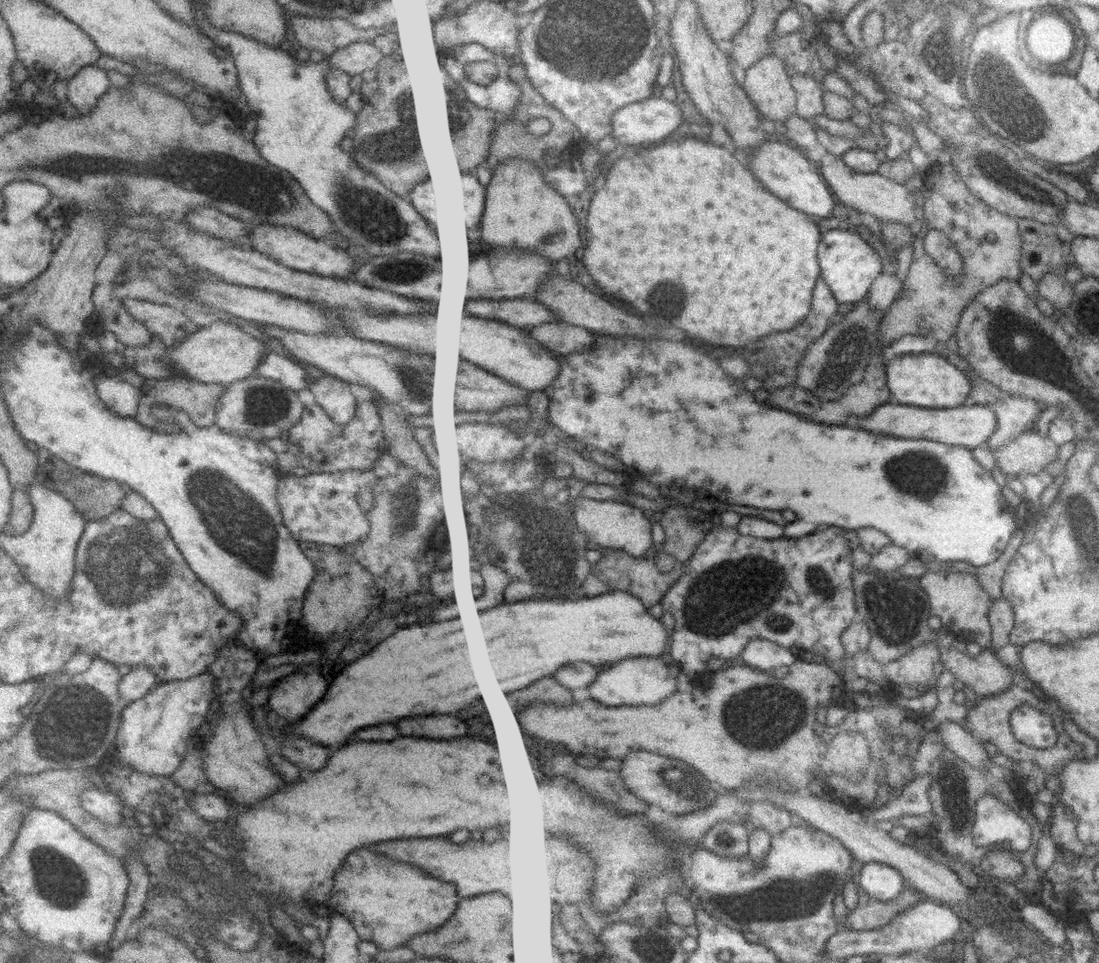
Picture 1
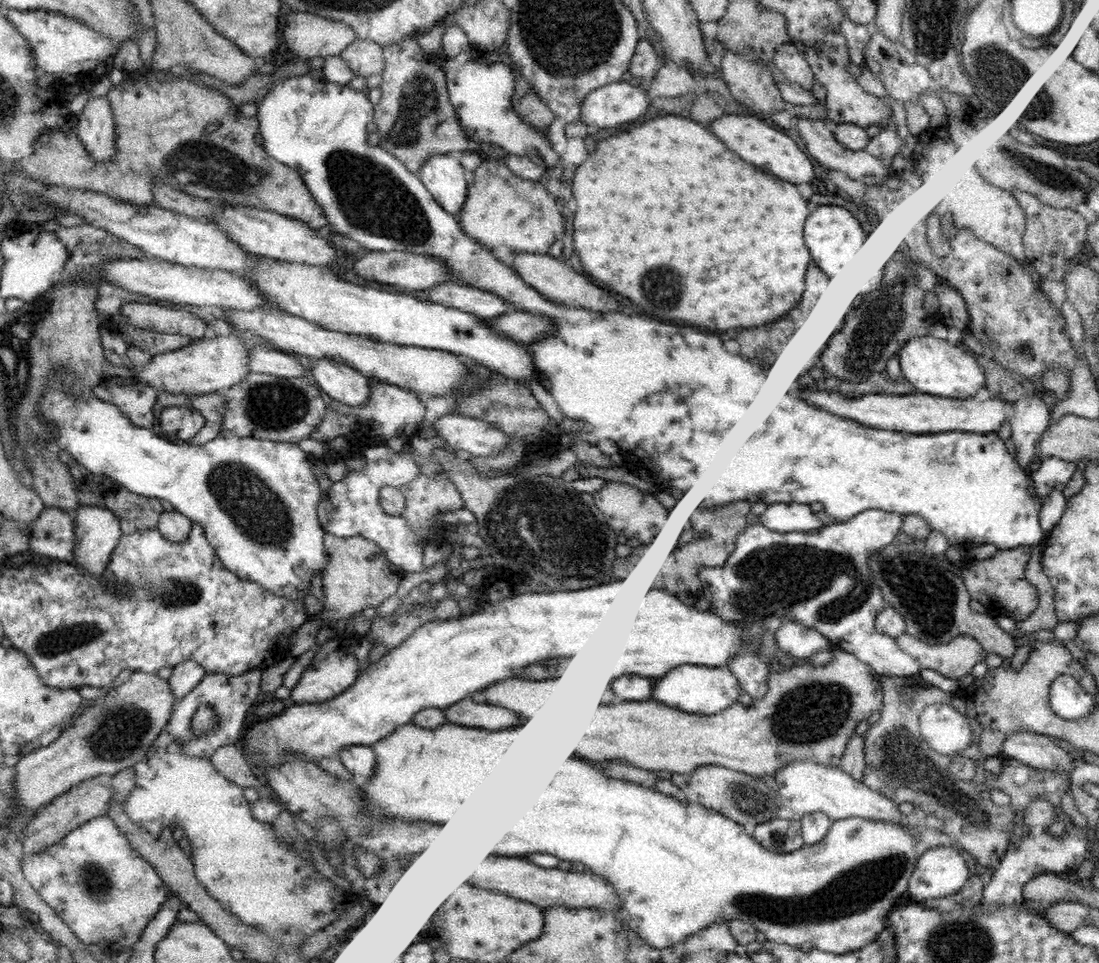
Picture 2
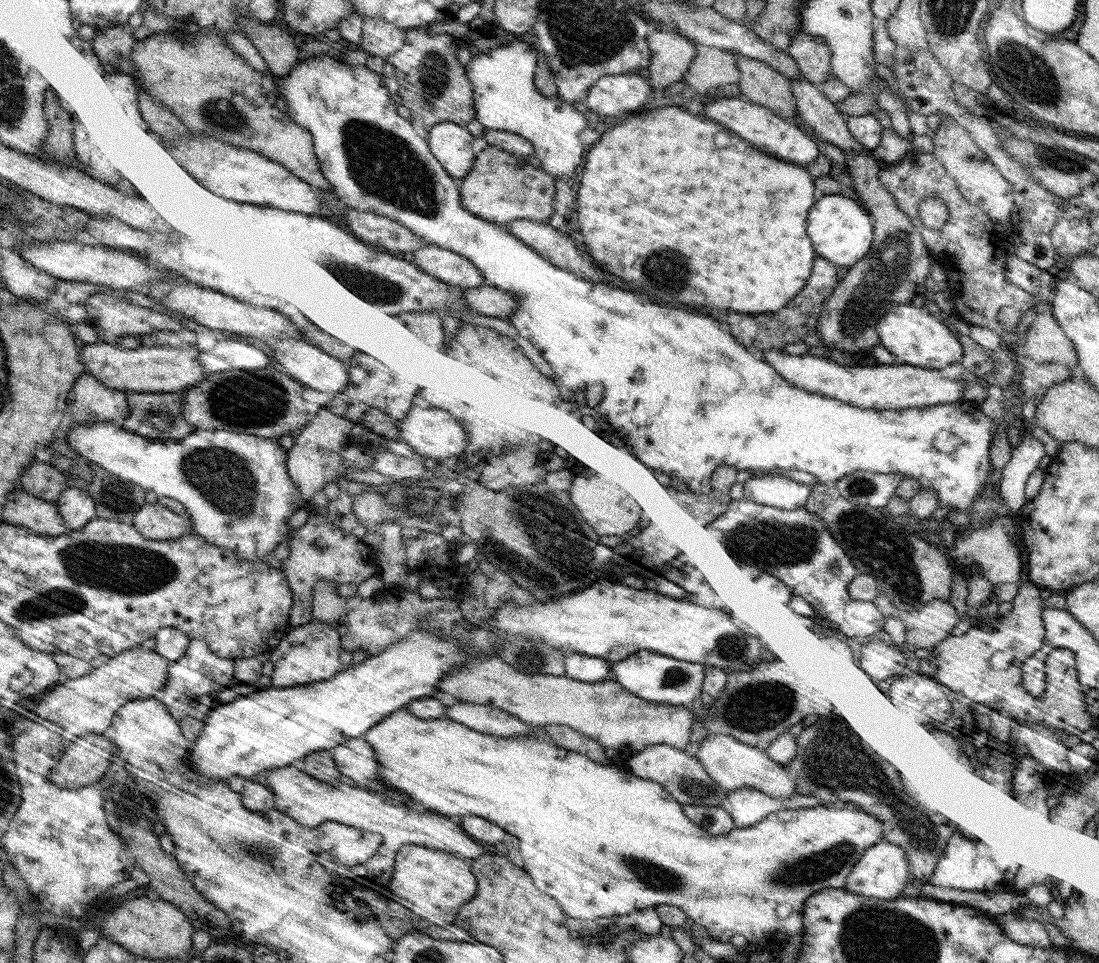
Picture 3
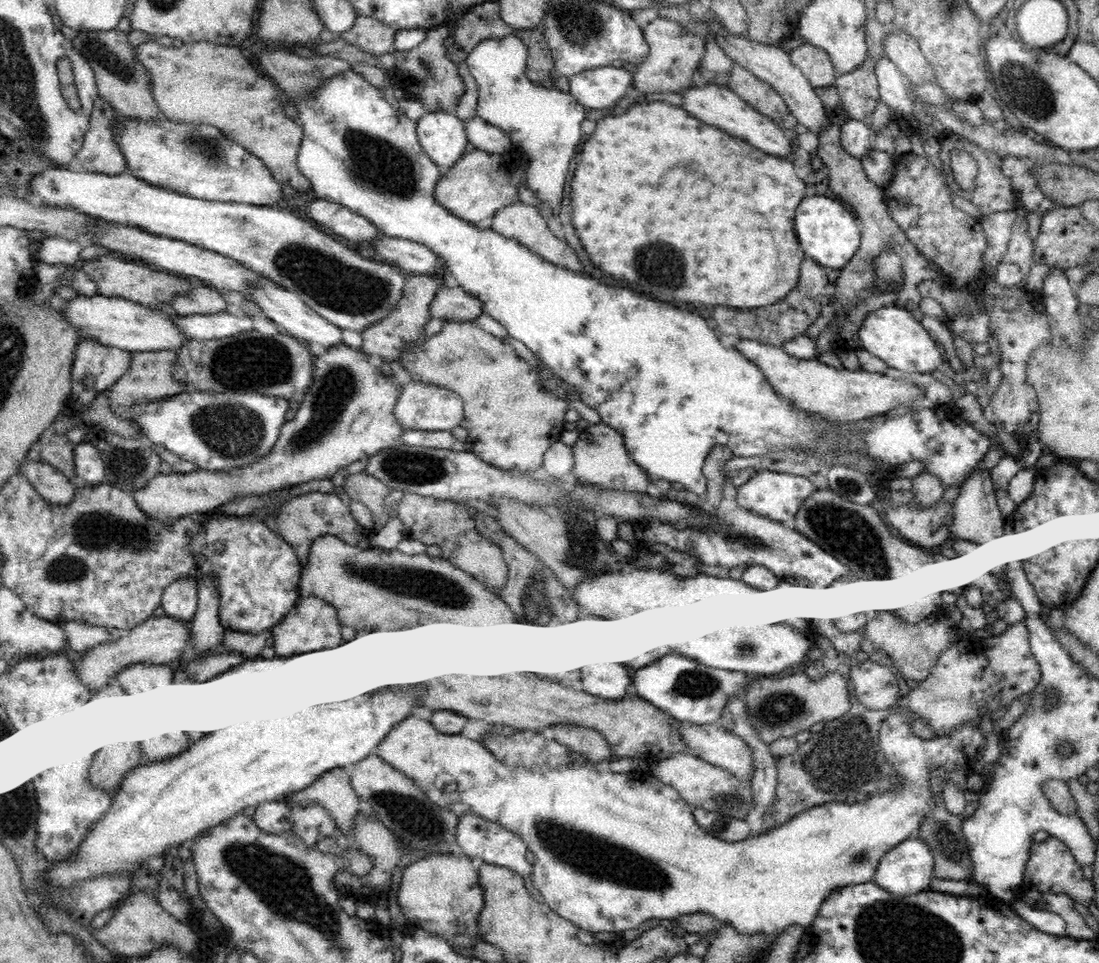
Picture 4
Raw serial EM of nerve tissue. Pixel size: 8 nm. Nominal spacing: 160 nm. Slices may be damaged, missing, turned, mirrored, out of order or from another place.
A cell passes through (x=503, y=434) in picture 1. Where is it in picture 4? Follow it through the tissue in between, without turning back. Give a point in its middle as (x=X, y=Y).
(x=425, y=407)

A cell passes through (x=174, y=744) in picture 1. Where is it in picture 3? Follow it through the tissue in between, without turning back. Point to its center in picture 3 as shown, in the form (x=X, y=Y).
(x=194, y=683)

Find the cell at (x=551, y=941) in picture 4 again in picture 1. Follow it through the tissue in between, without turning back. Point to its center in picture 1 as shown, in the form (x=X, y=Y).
(x=483, y=932)

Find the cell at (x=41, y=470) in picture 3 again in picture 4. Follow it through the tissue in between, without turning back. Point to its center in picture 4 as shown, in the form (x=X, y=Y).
(x=56, y=449)

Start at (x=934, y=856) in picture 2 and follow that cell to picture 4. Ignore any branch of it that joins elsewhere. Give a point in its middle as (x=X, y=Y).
(x=908, y=868)

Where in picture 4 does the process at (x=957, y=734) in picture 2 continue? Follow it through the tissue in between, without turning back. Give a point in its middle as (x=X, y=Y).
(x=611, y=850)

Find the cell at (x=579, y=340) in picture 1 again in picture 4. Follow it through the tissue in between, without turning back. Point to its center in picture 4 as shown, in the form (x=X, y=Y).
(x=452, y=304)

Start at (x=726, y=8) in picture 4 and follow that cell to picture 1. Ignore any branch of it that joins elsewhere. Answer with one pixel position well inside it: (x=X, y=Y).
(x=723, y=15)

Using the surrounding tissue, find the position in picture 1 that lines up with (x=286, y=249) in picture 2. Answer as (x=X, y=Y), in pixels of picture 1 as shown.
(x=272, y=250)

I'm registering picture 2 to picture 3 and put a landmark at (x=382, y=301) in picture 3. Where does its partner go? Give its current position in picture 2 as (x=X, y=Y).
(x=371, y=337)

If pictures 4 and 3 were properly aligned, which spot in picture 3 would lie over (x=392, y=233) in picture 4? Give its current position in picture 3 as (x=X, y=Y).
(x=403, y=232)

